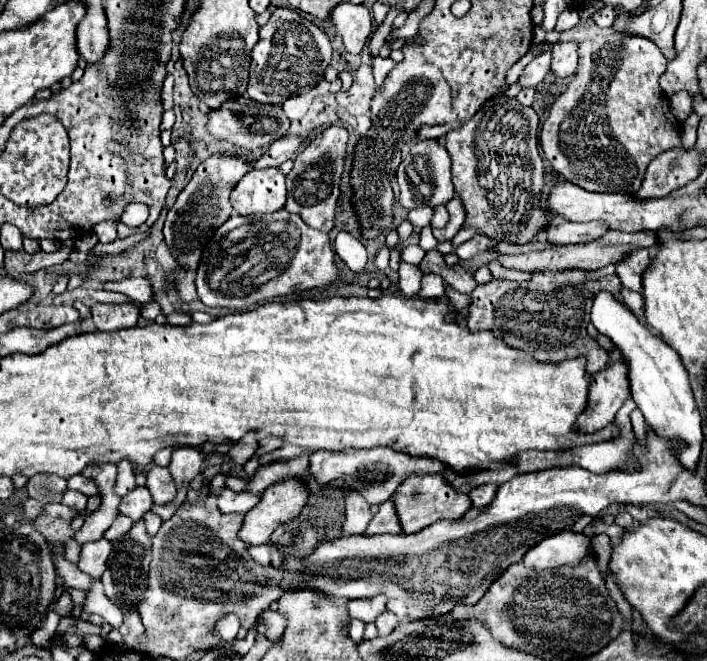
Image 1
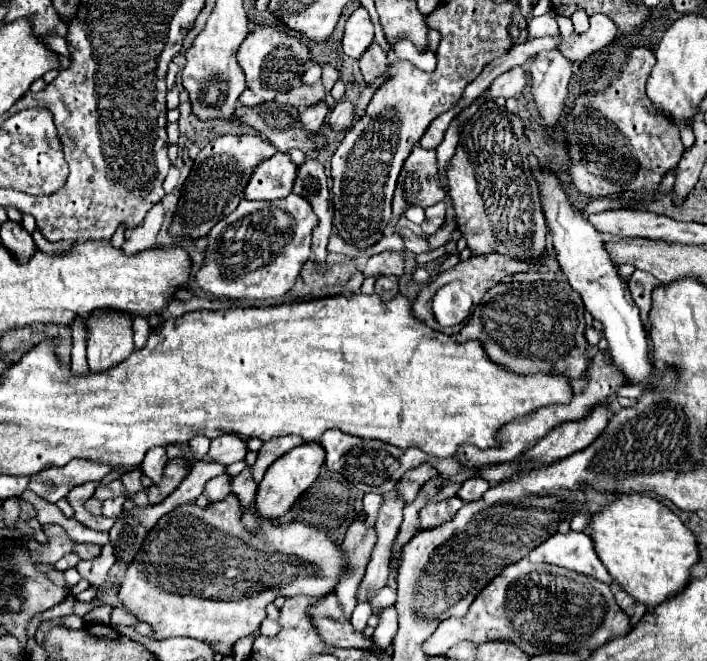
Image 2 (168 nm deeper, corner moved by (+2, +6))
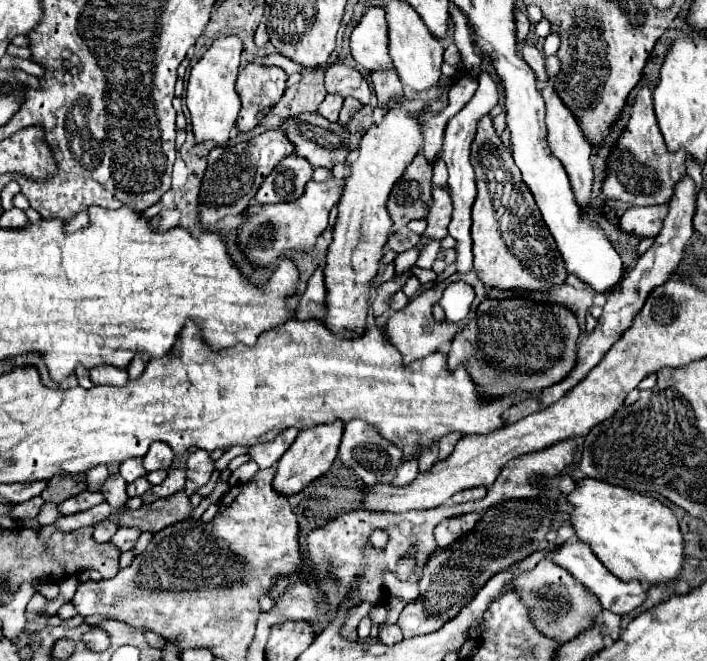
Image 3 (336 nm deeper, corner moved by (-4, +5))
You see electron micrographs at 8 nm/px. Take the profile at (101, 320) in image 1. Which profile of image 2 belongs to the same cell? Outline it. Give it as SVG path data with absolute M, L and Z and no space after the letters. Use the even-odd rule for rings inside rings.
M98 310L88 316L86 355L92 370L110 368L132 354L132 324L132 318L124 312Z

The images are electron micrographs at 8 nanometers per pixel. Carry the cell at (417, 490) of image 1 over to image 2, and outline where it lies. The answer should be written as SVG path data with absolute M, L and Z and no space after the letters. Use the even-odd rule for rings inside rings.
M456 496L456 498L448 498L448 500L442 500L442 502L434 502L434 500L428 500L426 506L418 512L418 518L420 518L420 528L434 528L436 524L444 522L444 520L450 520L460 508L464 506L464 502Z

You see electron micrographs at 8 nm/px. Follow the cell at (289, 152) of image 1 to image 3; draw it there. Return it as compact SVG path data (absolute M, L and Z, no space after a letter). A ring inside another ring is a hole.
M326 95L326 99L322 101L318 113L328 119L328 121L338 121L338 113L342 109L342 103L344 103L344 97L340 95Z

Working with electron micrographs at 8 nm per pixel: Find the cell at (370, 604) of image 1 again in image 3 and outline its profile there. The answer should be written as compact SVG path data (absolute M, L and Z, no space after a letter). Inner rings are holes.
M416 451L410 461L402 463L402 465L398 467L398 475L396 475L396 479L394 479L392 483L394 483L394 485L408 485L410 481L414 481L414 477L418 475L418 459L420 459L420 453Z

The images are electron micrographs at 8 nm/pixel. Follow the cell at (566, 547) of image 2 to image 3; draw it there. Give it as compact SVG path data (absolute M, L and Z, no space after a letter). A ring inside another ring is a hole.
M578 539L564 543L564 545L562 545L560 549L556 549L556 551L535 552L516 564L516 566L525 571L531 570L543 558L552 559L554 563L558 563L560 567L564 567L566 571L570 571L582 585L586 585L586 587L600 599L602 609L612 611L612 613L616 613L616 615L628 615L628 613L632 613L632 611L638 609L638 607L646 601L646 597L648 597L648 593L644 591L644 587L642 587L640 581L620 581L616 575L612 575L612 573L598 561L598 557L592 553L592 549L588 549L588 545L582 545Z

